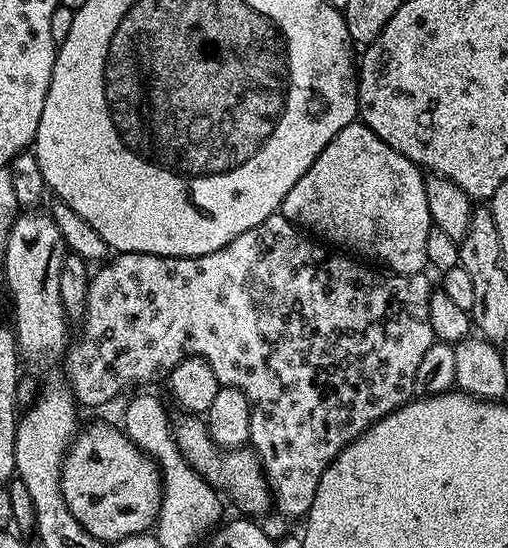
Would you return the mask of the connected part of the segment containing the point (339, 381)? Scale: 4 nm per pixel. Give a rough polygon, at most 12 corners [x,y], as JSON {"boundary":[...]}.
{"boundary":[[283,213],[116,253],[62,358],[81,406],[187,357],[246,395],[275,511],[413,400],[424,273]]}

